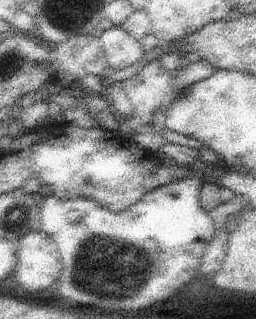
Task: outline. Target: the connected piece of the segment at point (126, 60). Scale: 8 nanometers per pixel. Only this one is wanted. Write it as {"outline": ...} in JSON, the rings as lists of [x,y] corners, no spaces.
{"outline":[[[119,27],[103,31],[99,37],[99,45],[105,57],[107,71],[123,71],[131,65],[137,65],[137,61],[145,55],[141,43]]]}

